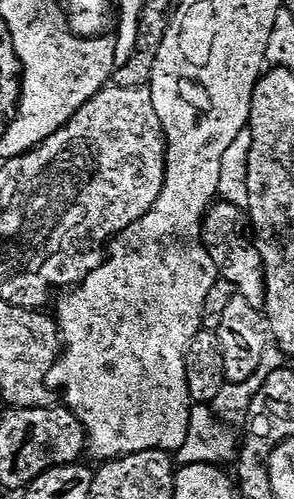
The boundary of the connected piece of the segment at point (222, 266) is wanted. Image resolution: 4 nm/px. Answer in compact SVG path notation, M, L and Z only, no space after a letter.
M217 200L208 206L200 222L200 241L206 247L210 259L214 263L219 277L226 279L236 288L236 293L250 303L250 307L263 310L264 307L264 264L258 255L258 247L246 228L246 217L239 205L228 205L224 201Z

